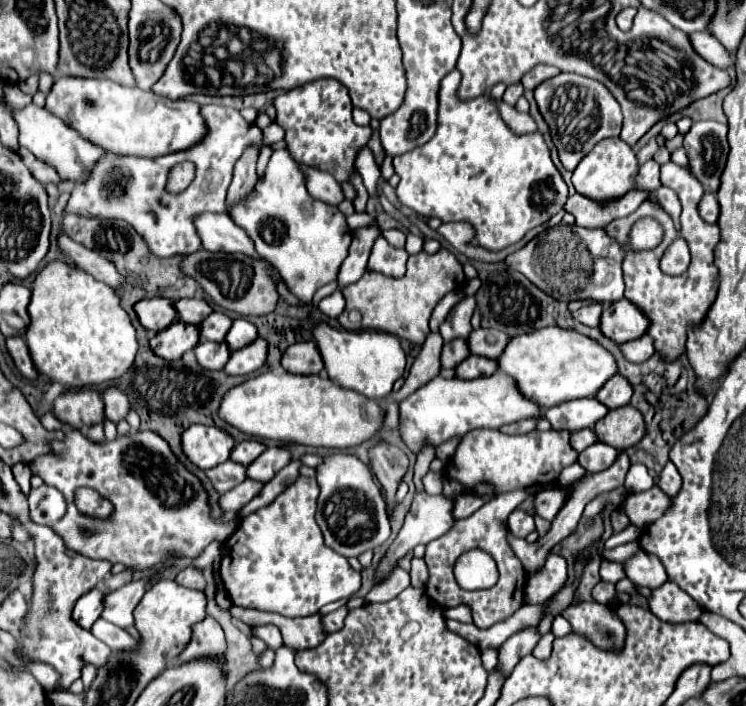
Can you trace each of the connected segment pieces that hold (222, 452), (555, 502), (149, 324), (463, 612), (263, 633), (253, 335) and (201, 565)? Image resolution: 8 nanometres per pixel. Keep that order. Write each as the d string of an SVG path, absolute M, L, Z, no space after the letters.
M192 425L182 435L182 449L200 469L212 469L230 459L236 441L220 427Z
M564 487L544 489L544 491L536 493L536 497L534 497L534 511L536 511L536 515L540 515L546 521L554 521L556 513L564 505L564 499L566 499Z
M154 297L154 299L142 299L134 305L140 323L148 331L162 331L168 325L172 325L178 319L178 313L174 309L174 301L168 301L164 297Z
M466 605L444 609L444 617L446 619L456 619L460 623L472 623L472 613L470 613L470 609Z
M258 625L258 627L252 627L252 635L262 639L274 651L282 645L282 635L280 635L276 625Z
M236 319L234 325L232 325L232 329L226 335L226 343L228 343L228 347L232 351L242 349L242 347L250 345L256 339L258 339L258 329L256 329L256 325L252 325L246 319Z
M213 541L205 548L203 553L199 557L193 560L193 565L199 569L204 569L208 566L210 567L214 559L220 555L220 547L220 542Z

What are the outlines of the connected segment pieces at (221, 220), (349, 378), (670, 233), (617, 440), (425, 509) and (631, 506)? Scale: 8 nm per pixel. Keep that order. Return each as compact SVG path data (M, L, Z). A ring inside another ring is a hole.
M200 213L194 217L194 225L206 251L222 251L222 253L242 251L250 257L256 257L254 243L244 233L244 229L240 229L228 217L228 213Z
M320 323L314 327L314 341L318 343L318 349L322 353L328 377L338 385L354 389L366 397L382 399L390 395L394 381L404 375L406 355L400 347L398 337L394 335L370 331L346 331Z
M668 161L660 167L662 175L662 185L674 189L682 201L682 215L680 215L680 229L676 229L672 217L662 211L662 209L656 209L654 205L650 205L648 201L644 201L632 215L628 217L622 217L622 219L614 219L606 225L606 233L616 239L620 245L626 245L628 243L628 231L632 229L632 225L640 219L640 217L654 217L656 221L660 221L662 229L664 229L664 239L660 245L656 245L656 249L650 249L650 251L630 251L626 253L624 257L624 281L626 281L626 299L630 299L634 305L638 305L648 317L650 317L650 329L648 329L648 335L654 337L656 341L656 351L660 351L668 361L674 361L676 357L680 357L682 353L686 353L686 333L692 325L698 325L708 307L714 303L716 299L716 289L718 289L718 269L714 267L714 247L716 243L720 241L720 231L718 231L718 225L710 225L706 223L700 215L698 215L698 201L702 199L704 195L704 189L700 185L700 181L694 179L694 175ZM676 237L682 237L688 241L688 247L690 247L690 255L692 255L692 261L690 261L690 267L686 269L684 275L678 275L678 277L670 277L670 275L664 275L658 267L660 263L660 257L662 253L666 251L666 247L676 239Z
M632 405L612 409L604 419L596 423L594 429L596 429L598 441L618 449L628 449L636 445L646 433L644 417Z
M420 491L414 495L414 501L412 501L412 507L406 515L406 521L402 525L402 529L398 531L394 543L388 547L386 555L380 559L376 571L374 571L374 583L380 583L384 581L392 571L394 567L398 565L398 561L408 553L412 551L416 545L428 545L432 539L438 539L440 535L444 535L452 525L454 525L454 517L452 517L452 507L454 507L454 501L444 497L444 495L428 495L426 491Z
M652 487L640 493L628 493L626 497L626 515L632 525L644 529L652 521L660 519L672 505L672 497L666 495L660 487Z

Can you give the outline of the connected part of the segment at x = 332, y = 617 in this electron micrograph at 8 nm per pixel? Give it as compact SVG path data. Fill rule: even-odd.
M340 607L340 609L334 611L334 613L328 613L328 615L324 617L324 629L326 629L326 633L340 631L340 629L344 627L346 615L348 615L348 609L346 609L346 607Z

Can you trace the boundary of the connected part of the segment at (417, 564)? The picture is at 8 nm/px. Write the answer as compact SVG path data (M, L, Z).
M412 559L412 569L410 569L410 577L412 577L412 587L424 587L428 581L428 569L424 559Z

